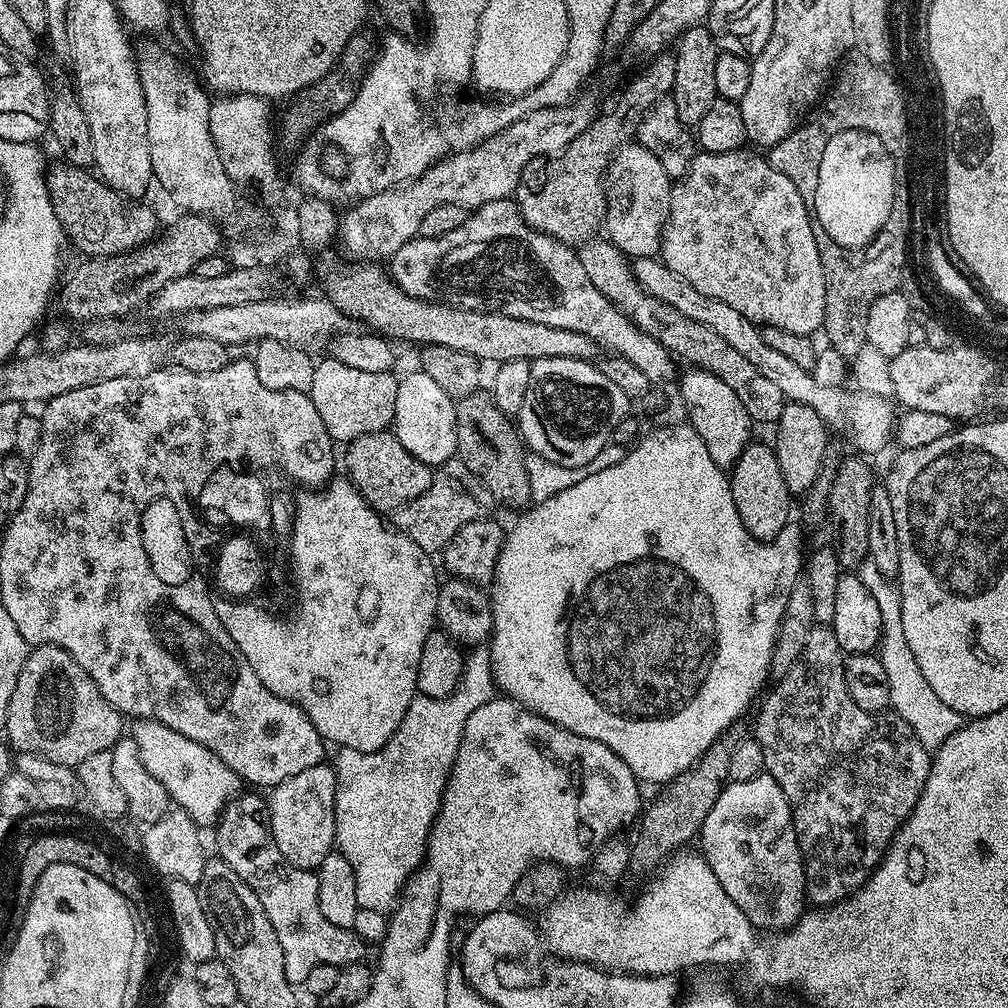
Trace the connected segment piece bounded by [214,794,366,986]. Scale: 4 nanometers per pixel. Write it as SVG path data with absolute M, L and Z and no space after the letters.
M237 795L232 801L224 807L224 811L220 813L220 819L215 825L216 831L216 848L219 859L226 862L226 866L230 866L230 870L234 870L234 874L238 874L238 878L242 878L250 886L250 890L254 890L254 894L258 894L258 902L262 902L262 910L266 910L266 918L270 918L270 926L274 926L274 934L278 934L278 946L282 946L282 966L286 966L286 978L293 986L303 986L306 982L306 974L310 974L310 970L314 970L314 966L322 966L329 964L335 968L355 964L361 959L360 956L366 951L366 945L363 940L359 940L356 933L346 929L334 926L334 922L326 922L326 917L322 915L322 910L318 906L318 878L315 871L310 868L299 868L290 862L286 862L286 858L282 858L282 854L278 850L278 846L272 837L272 831L268 825L268 801L263 795L261 796L244 796Z

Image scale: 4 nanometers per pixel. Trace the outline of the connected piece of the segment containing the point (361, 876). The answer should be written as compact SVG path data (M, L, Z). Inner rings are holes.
M476 646L467 653L464 662L464 673L456 683L456 688L446 698L430 698L429 696L416 695L410 702L406 710L406 718L398 726L396 733L388 739L386 746L382 746L377 752L359 752L349 748L340 748L337 751L334 767L336 770L336 842L335 847L350 862L351 869L354 870L354 890L358 890L358 906L366 910L378 910L387 913L400 899L404 885L408 883L408 877L420 867L424 861L424 852L428 848L428 831L432 829L432 824L440 812L440 803L444 797L444 788L448 784L448 776L454 766L454 758L458 754L458 746L462 742L462 734L466 730L466 722L480 706L486 706L497 695L498 689L495 680L492 679L492 654L487 647Z

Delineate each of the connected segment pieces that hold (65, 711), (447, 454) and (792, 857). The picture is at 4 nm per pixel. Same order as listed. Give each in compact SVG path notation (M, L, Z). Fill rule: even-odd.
M41 644L29 651L26 662L18 674L18 686L14 686L14 694L10 698L10 710L6 714L6 726L3 731L8 735L7 743L16 752L33 752L50 762L65 764L68 768L75 768L90 754L109 751L122 739L120 732L122 713L94 686L90 674L70 658L66 650L53 644Z
M413 370L405 380L399 381L398 398L394 402L392 428L398 442L402 442L402 446L406 446L406 450L410 450L410 454L414 454L414 458L418 458L418 462L429 466L439 466L453 459L457 455L456 405L457 401L452 400L450 394L446 394L446 390L442 390L442 386L438 386L438 382L434 382L434 378L430 378L430 374Z
M761 774L754 778L746 778L746 782L733 780L725 784L714 806L710 806L706 822L702 822L698 848L710 870L714 870L714 878L718 878L722 890L730 894L730 902L734 902L734 906L738 906L738 910L746 914L753 929L769 928L769 933L779 934L796 925L797 920L804 915L804 859L790 814L790 802L786 802L782 786L778 786L778 782L774 782L772 776Z

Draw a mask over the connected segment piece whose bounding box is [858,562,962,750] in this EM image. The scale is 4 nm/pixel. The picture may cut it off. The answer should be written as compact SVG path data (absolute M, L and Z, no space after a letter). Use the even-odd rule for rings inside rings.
M871 562L860 565L858 575L861 582L874 594L878 601L878 610L882 613L882 634L878 645L878 655L886 670L886 678L890 678L891 707L896 708L895 715L919 738L921 744L929 750L935 750L959 730L962 717L950 706L946 706L930 690L930 682L922 678L922 670L914 658L914 650L906 642L906 630L902 630L902 602L900 601L900 589L889 577L878 574L878 570Z

